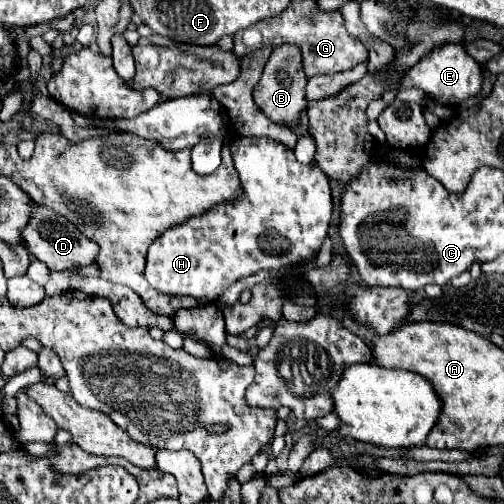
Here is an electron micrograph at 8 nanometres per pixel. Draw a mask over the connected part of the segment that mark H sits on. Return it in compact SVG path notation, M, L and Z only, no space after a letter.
M233 138L231 156L241 180L241 194L231 202L211 206L207 212L193 216L181 224L167 228L147 252L147 282L151 288L173 294L193 296L205 302L217 302L219 296L235 282L249 278L261 270L277 272L299 260L311 260L319 254L331 225L333 204L329 178L317 166L305 166L295 160L293 150L273 138Z

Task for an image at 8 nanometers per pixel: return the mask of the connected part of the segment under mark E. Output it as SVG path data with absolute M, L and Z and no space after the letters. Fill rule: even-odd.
M441 44L439 48L433 48L427 56L423 56L409 72L401 78L399 88L419 88L429 98L433 98L439 104L455 106L465 98L475 96L481 90L481 66L467 54L463 44Z

